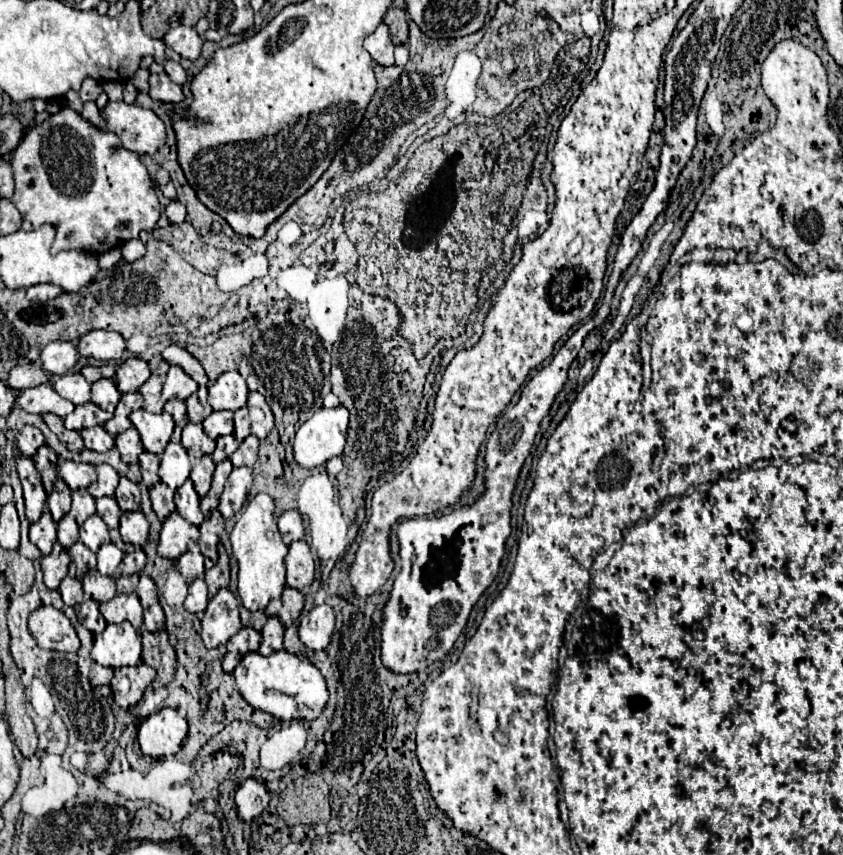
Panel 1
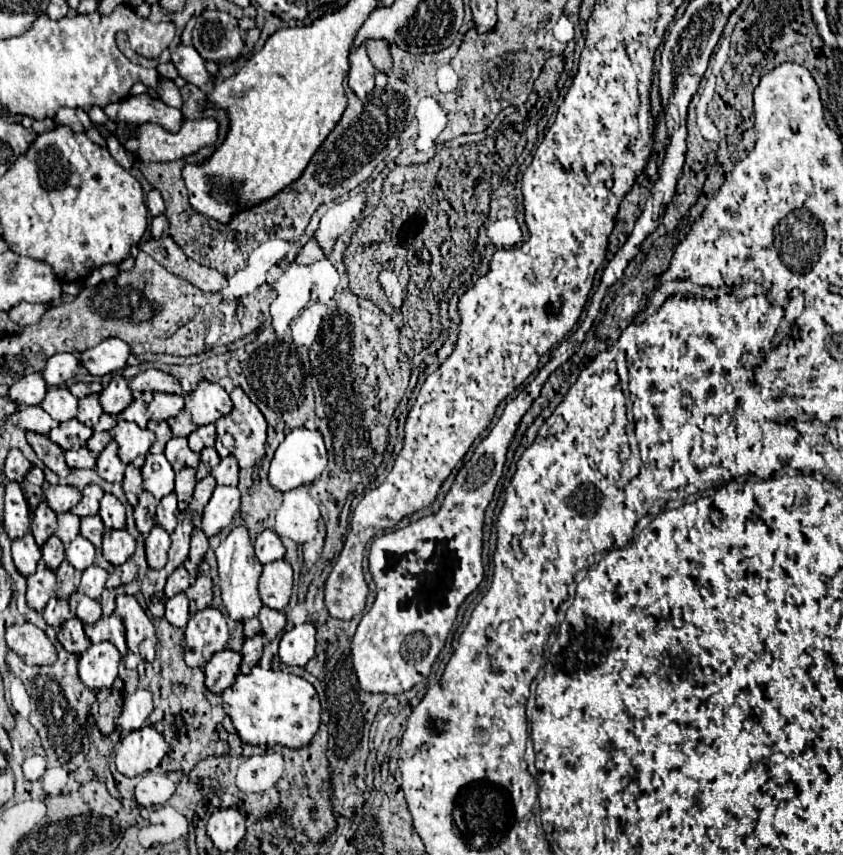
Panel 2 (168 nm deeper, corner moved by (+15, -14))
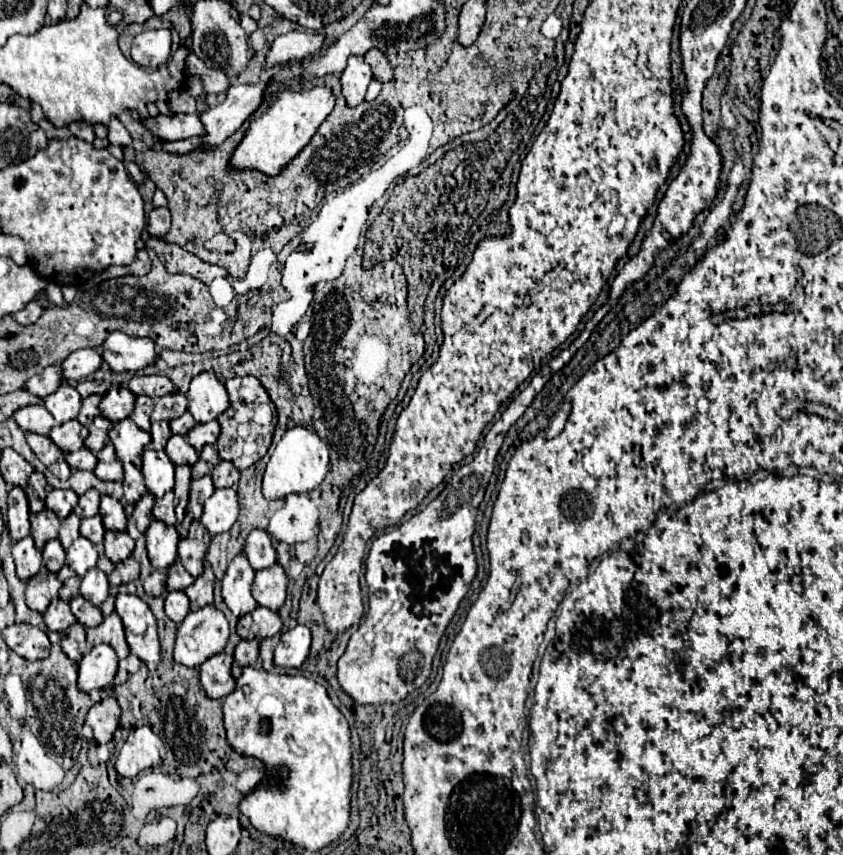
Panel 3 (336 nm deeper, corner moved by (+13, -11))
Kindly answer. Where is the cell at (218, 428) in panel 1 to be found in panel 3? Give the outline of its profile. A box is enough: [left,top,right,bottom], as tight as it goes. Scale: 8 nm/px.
[187,421,219,451]

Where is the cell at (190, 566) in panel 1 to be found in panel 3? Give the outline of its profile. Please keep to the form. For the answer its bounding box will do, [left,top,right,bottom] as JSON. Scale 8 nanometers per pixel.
[165,561,193,591]

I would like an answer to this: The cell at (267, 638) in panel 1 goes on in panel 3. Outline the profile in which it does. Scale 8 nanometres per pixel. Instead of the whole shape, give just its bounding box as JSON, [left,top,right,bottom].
[231,639,259,679]

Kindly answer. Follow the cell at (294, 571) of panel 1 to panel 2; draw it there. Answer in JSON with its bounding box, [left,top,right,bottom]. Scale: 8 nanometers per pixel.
[259,560,293,610]

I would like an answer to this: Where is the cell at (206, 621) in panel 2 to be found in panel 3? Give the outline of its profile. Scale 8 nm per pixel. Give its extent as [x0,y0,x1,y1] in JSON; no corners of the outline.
[173,605,229,667]

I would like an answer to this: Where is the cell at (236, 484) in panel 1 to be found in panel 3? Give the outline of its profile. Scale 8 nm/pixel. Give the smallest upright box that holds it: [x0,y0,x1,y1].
[201,489,239,535]

